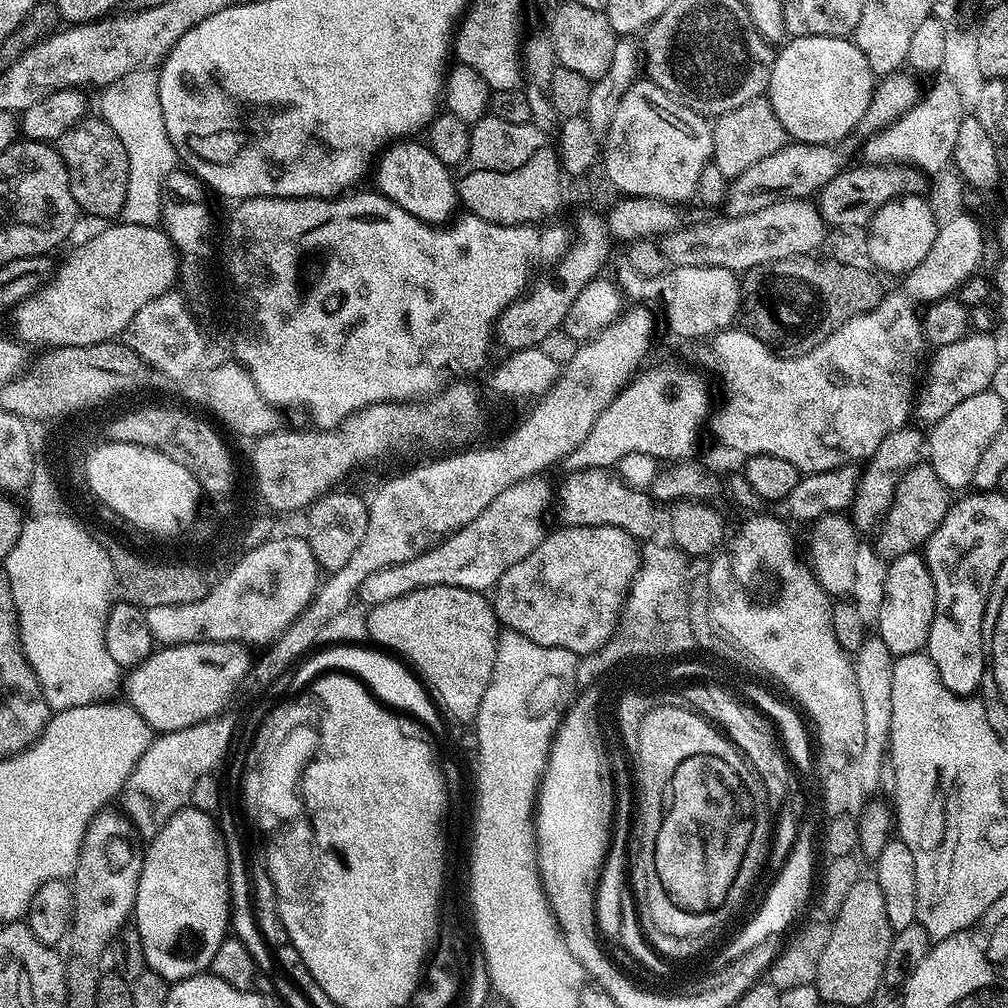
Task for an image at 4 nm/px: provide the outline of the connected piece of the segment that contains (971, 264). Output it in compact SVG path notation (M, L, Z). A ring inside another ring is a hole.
M952 216L936 229L934 246L926 253L926 258L914 266L914 270L903 277L908 288L916 288L916 296L923 302L942 300L953 295L952 292L963 280L972 276L972 271L984 256L984 232L972 216Z

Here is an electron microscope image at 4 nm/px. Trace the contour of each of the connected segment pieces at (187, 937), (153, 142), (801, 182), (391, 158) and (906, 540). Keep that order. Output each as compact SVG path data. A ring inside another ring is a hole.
M194 807L178 809L155 836L143 853L144 865L138 878L134 909L134 926L142 938L144 963L163 980L175 982L207 973L218 946L230 932L228 902L228 855L219 823L207 812Z
M143 68L124 74L103 89L100 100L101 119L122 141L128 160L128 180L120 218L123 223L150 225L159 223L160 193L178 157L162 119L161 99L158 97L159 73Z
M785 143L784 147L770 154L770 158L762 158L762 162L754 162L750 170L742 170L742 174L731 177L723 211L730 216L741 216L754 214L754 210L762 210L762 206L770 206L779 200L815 197L826 182L843 172L849 163L846 153L836 151L840 150L833 150L827 144Z
M393 142L380 153L374 168L375 187L381 196L402 206L402 210L414 214L414 218L418 218L423 224L443 225L453 219L452 211L458 208L453 173L445 164L438 162L438 158L434 158L427 143L412 143L416 142Z
M921 462L904 472L896 484L892 504L878 524L876 548L885 558L901 556L923 549L924 543L938 530L942 518L948 513L950 489L934 474L931 464ZM880 532L880 533L879 533Z

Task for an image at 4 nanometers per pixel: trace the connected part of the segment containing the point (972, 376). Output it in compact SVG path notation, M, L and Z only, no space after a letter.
M969 332L967 335L933 351L930 364L925 367L914 404L914 414L926 424L940 421L959 402L974 394L987 391L1001 358L996 350L995 335Z

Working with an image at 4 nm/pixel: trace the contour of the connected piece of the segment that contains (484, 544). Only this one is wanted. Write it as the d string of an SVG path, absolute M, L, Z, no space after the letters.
M539 475L514 482L514 486L502 490L502 494L498 494L498 498L494 498L494 502L490 502L490 506L486 506L472 524L462 526L457 532L425 547L423 552L406 562L393 568L374 570L374 574L362 582L359 599L371 606L390 602L390 598L398 598L402 594L410 594L410 590L426 586L458 586L482 593L495 588L498 578L502 578L514 562L522 562L522 558L526 558L526 554L544 540L544 515L554 504L553 485L551 488L544 479L543 475Z

